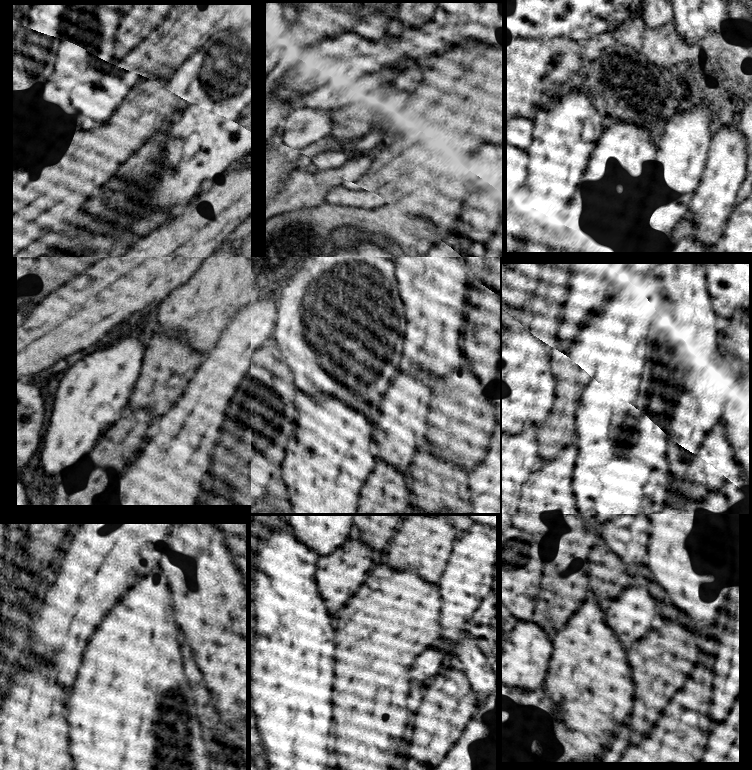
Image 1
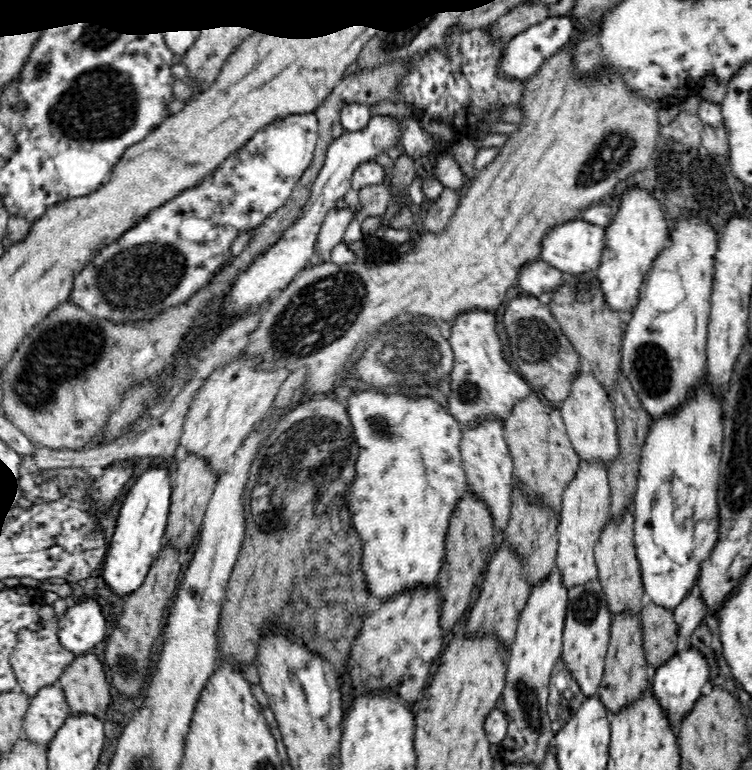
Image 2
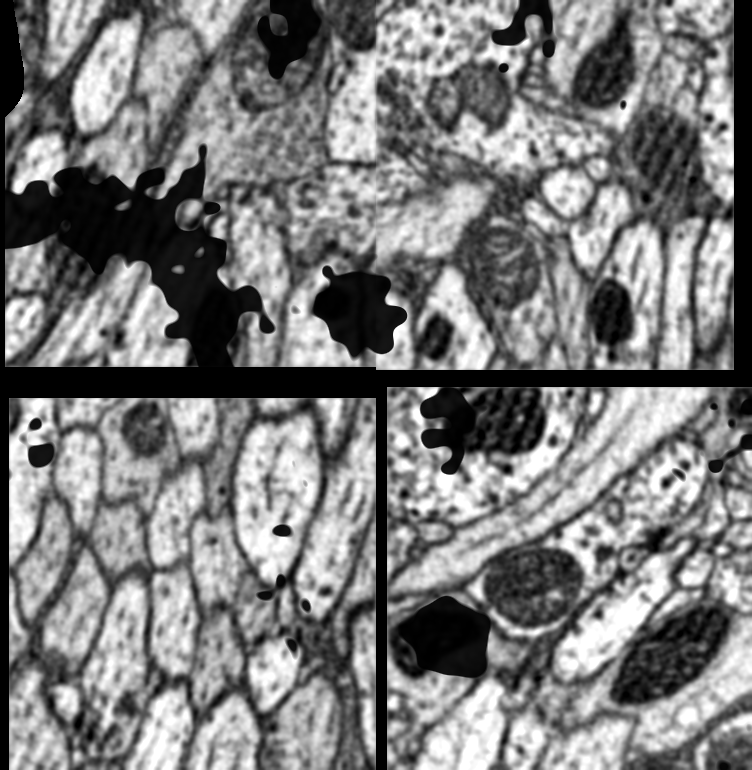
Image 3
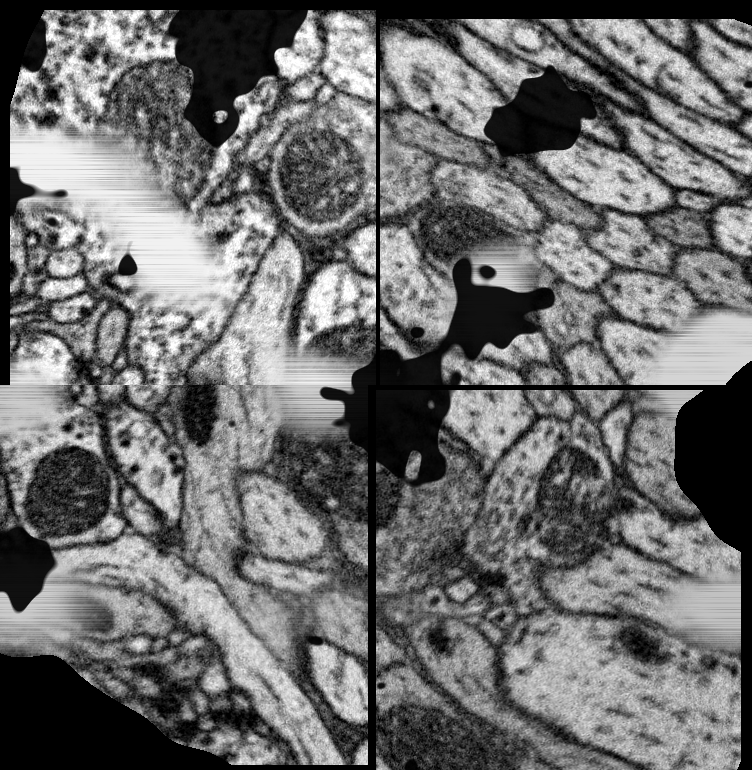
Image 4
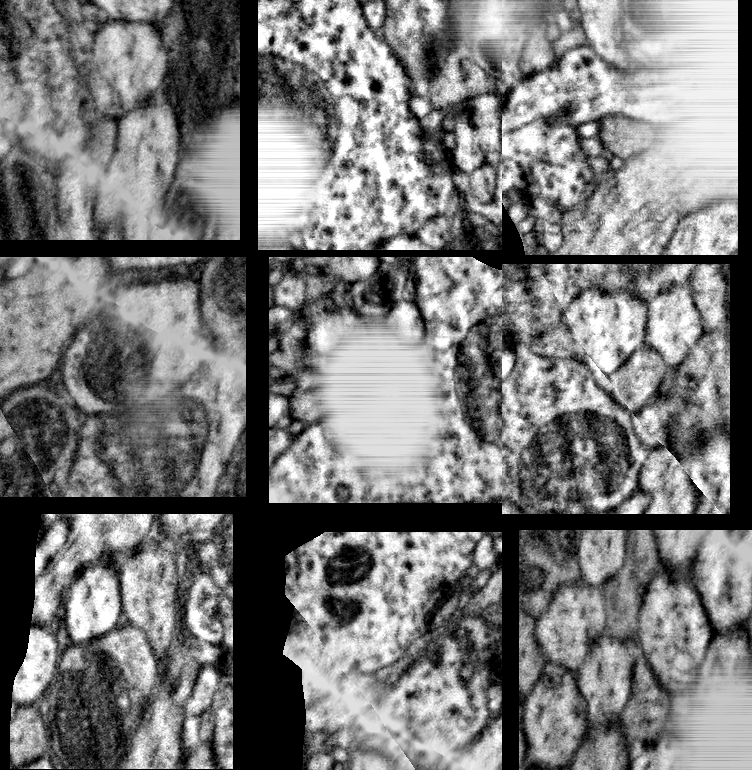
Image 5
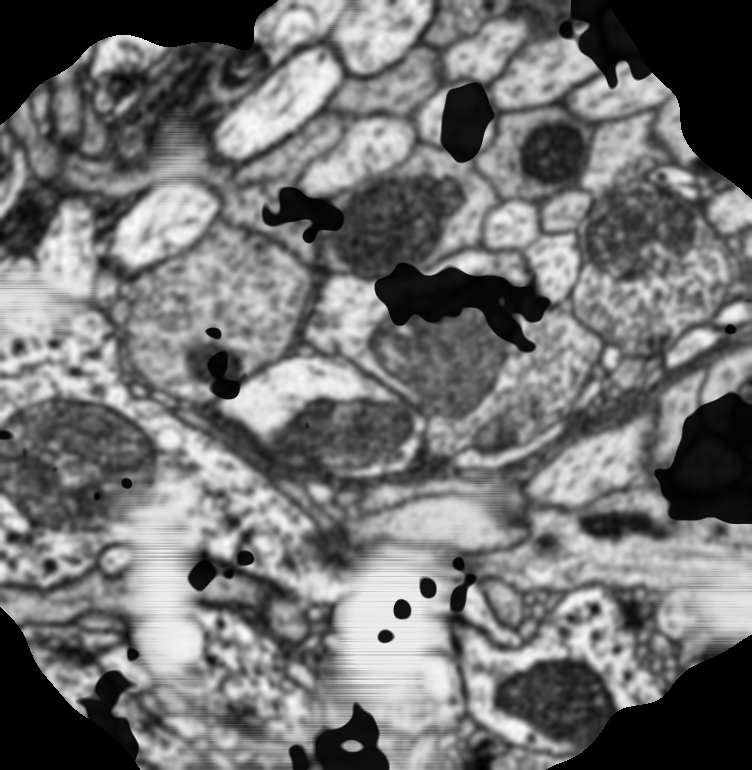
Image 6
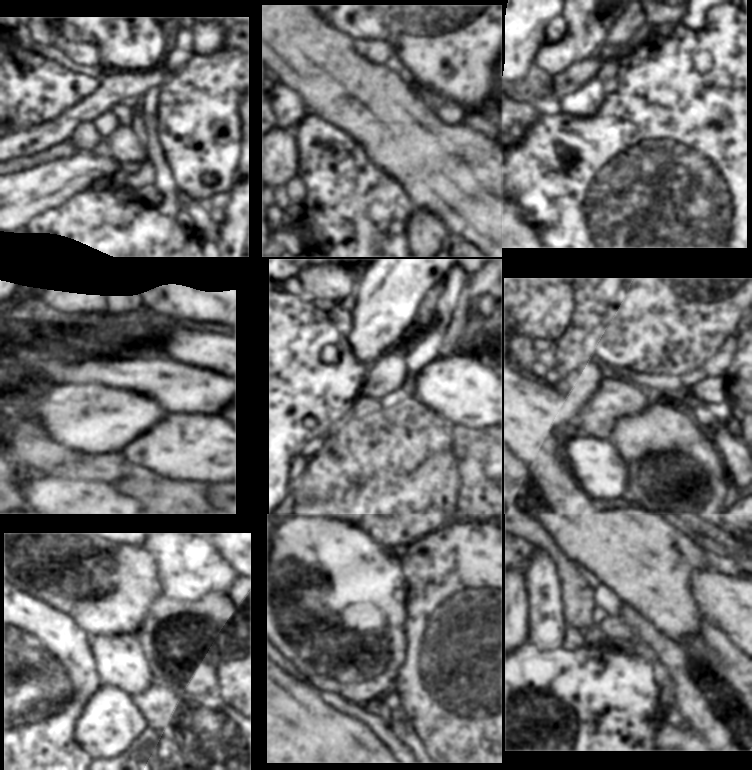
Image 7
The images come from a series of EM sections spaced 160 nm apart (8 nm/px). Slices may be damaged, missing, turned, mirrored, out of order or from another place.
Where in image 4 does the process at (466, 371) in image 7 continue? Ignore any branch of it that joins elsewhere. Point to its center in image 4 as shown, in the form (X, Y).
(356, 65)

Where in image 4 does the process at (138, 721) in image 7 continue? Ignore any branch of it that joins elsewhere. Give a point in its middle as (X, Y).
(354, 348)

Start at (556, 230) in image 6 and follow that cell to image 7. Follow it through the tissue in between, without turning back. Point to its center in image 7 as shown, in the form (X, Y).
(162, 709)

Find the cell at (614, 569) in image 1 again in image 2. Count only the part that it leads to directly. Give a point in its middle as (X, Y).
(661, 635)

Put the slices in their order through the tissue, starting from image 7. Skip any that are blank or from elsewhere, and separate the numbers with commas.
7, 6, 5, 4, 3, 2, 1

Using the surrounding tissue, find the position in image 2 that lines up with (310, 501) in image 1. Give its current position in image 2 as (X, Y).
(381, 513)

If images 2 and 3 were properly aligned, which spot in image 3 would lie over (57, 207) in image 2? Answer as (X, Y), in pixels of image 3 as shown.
(468, 513)

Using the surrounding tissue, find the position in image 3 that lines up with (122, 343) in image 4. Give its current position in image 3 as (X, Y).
(708, 552)

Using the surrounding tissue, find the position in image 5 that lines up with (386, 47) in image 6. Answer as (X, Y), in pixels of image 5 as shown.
(658, 650)

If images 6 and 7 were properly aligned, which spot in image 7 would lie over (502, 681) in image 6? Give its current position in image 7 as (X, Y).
(515, 669)

